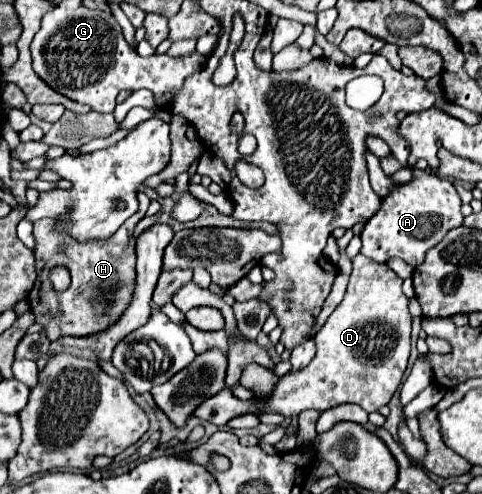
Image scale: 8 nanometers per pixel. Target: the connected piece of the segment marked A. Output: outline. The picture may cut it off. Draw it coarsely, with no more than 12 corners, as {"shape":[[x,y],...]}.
{"shape":[[417,171],[365,223],[361,253],[423,263],[463,225],[453,183]]}

